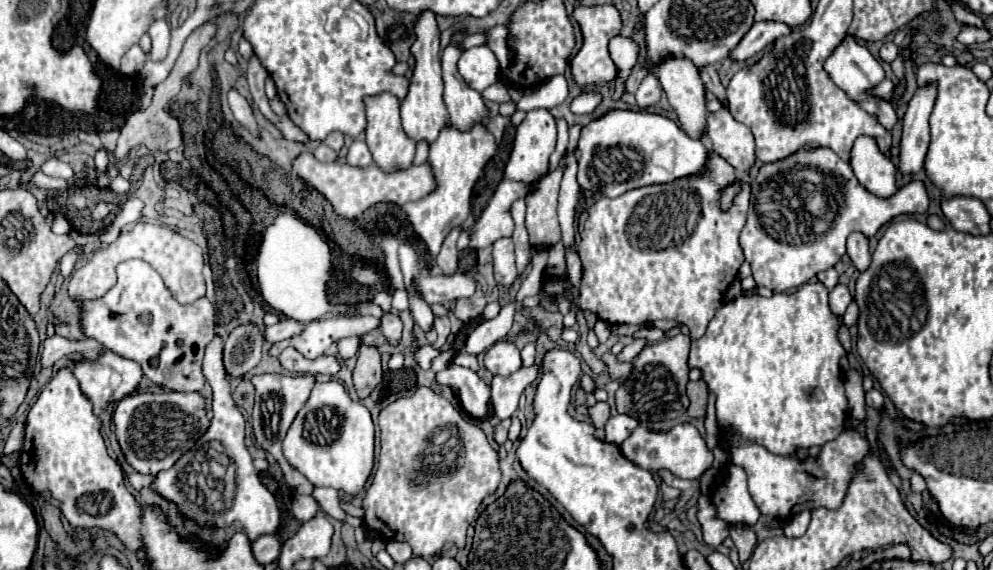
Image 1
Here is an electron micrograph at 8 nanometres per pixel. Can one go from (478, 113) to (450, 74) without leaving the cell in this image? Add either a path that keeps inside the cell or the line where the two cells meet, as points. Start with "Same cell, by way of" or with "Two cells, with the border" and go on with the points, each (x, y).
Same cell, by way of (473, 113)

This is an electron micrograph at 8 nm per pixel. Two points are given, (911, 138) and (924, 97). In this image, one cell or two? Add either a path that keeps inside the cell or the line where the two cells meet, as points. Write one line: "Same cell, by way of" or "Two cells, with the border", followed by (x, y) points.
Same cell, by way of (914, 132)

